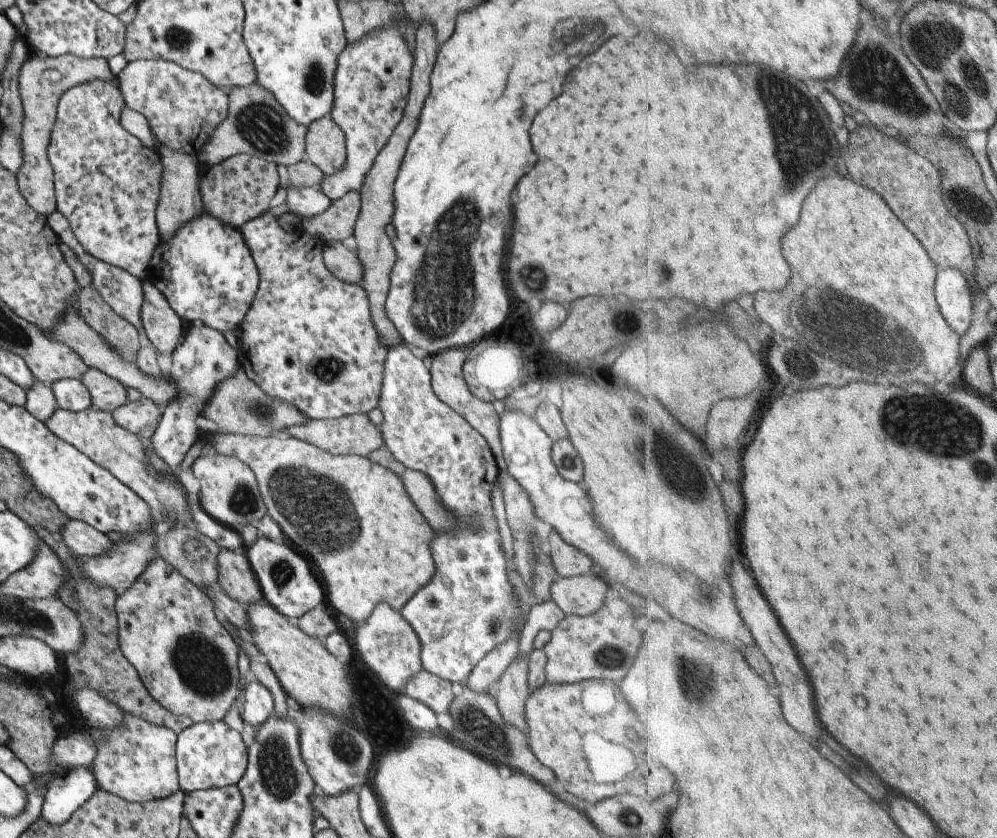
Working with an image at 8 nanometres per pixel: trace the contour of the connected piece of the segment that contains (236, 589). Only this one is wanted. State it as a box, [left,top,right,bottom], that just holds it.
[216,548,265,606]

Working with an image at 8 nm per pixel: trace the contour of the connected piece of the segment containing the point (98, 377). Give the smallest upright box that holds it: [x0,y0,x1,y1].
[79,368,128,413]

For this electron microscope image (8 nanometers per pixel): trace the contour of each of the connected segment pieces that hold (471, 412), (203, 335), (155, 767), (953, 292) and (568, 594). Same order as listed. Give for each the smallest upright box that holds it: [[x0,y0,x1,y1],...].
[[426,347,514,470],[149,321,237,468],[89,713,178,803],[936,269,974,336],[550,572,613,615]]

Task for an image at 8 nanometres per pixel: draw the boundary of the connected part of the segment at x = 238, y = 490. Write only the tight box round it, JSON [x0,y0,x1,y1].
[190,450,266,530]

